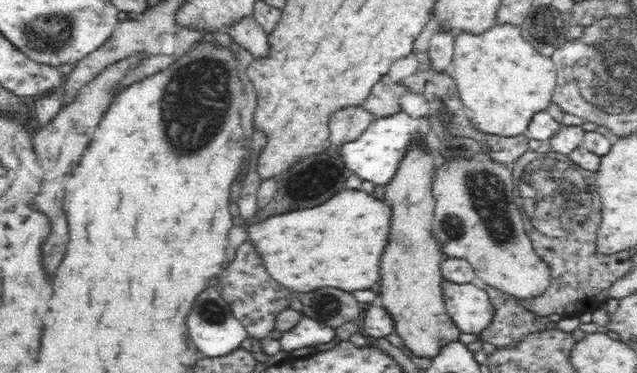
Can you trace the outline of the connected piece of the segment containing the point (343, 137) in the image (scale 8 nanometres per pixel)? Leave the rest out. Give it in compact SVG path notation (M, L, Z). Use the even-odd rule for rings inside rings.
M361 106L337 110L331 115L329 122L331 142L340 145L359 138L359 135L363 134L375 119L376 116Z

